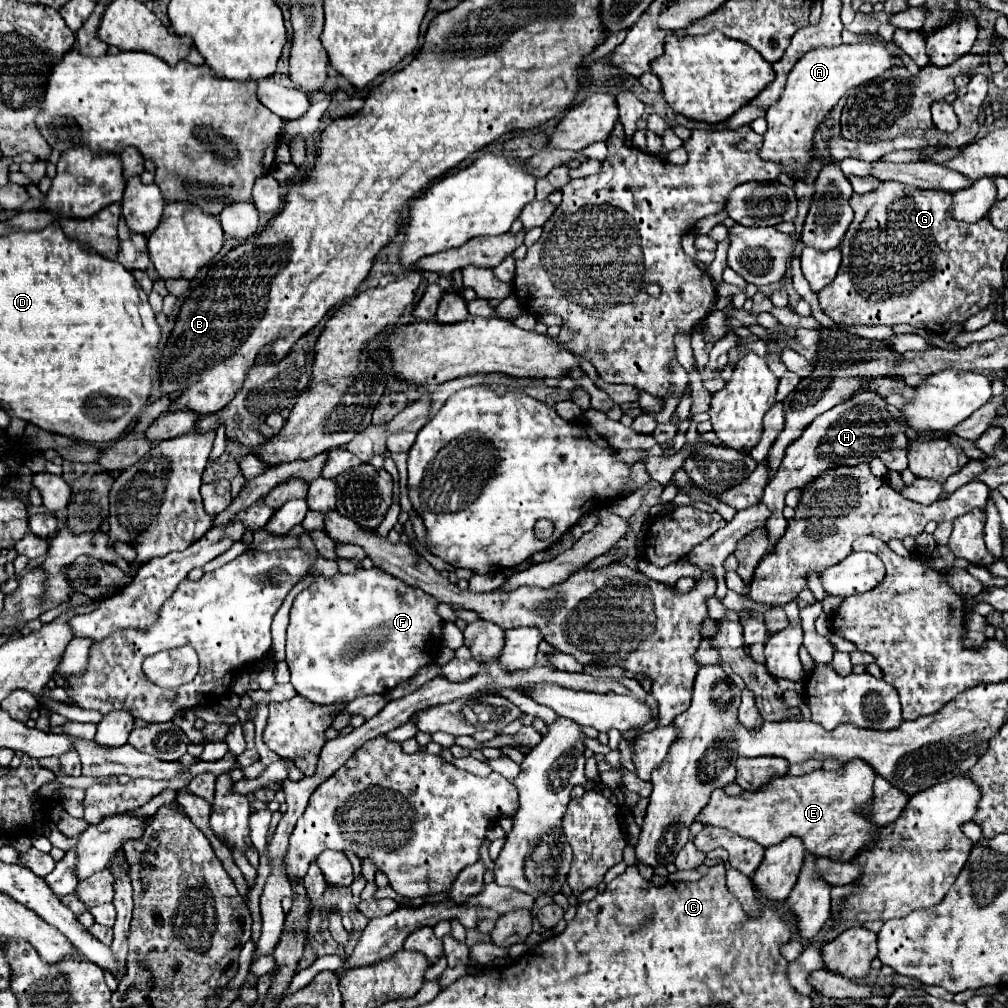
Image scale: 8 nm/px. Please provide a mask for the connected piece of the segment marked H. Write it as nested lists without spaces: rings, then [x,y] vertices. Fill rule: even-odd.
[[[860,390],[856,394],[856,400],[842,402],[828,412],[814,418],[814,422],[802,432],[798,440],[794,440],[788,446],[788,452],[776,472],[776,476],[766,486],[762,502],[772,508],[772,520],[768,520],[766,530],[770,536],[770,548],[776,546],[778,538],[786,532],[786,520],[782,516],[784,508],[784,496],[792,488],[804,488],[808,482],[820,478],[830,468],[838,466],[856,466],[860,462],[868,464],[870,458],[878,456],[884,448],[904,448],[908,444],[908,438],[904,434],[904,426],[900,422],[890,420],[890,412],[886,410],[886,400],[878,392],[866,392]]]

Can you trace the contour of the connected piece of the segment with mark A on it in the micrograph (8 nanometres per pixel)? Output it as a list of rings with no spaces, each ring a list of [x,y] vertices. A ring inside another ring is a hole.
[[[858,42],[850,46],[840,44],[836,48],[820,48],[808,52],[790,70],[782,96],[766,112],[768,130],[764,134],[760,158],[782,164],[792,180],[802,180],[810,160],[814,158],[814,132],[822,120],[838,104],[844,92],[858,84],[866,84],[876,76],[882,76],[892,66],[892,62],[894,58],[882,42]]]

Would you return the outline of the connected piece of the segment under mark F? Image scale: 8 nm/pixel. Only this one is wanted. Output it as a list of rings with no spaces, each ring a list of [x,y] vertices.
[[[358,566],[354,572],[350,574],[336,574],[332,578],[326,578],[326,576],[316,576],[316,580],[304,588],[296,598],[294,598],[294,604],[292,604],[292,610],[290,610],[290,624],[288,624],[288,636],[286,636],[286,662],[288,662],[288,668],[290,668],[290,674],[292,674],[292,686],[296,688],[296,692],[316,704],[334,704],[336,700],[344,700],[344,702],[352,702],[354,698],[358,696],[368,696],[368,694],[388,694],[392,688],[396,688],[400,682],[412,678],[422,666],[434,662],[434,658],[418,658],[418,656],[434,656],[440,648],[440,640],[442,640],[442,628],[444,628],[444,620],[438,616],[436,612],[436,606],[438,602],[436,600],[430,600],[428,594],[424,594],[422,590],[414,588],[414,586],[408,586],[404,584],[402,580],[390,576],[388,572],[382,572],[382,570],[376,570],[376,568],[362,568]]]

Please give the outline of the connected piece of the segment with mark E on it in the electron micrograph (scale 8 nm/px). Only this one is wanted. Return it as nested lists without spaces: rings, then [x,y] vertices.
[[[852,760],[844,770],[816,770],[806,776],[784,776],[760,790],[744,790],[738,796],[728,796],[724,788],[718,788],[710,794],[708,810],[702,810],[696,816],[696,822],[726,828],[742,838],[756,840],[764,848],[780,844],[790,836],[798,836],[812,856],[850,862],[860,848],[872,842],[874,832],[878,830],[866,816],[854,812],[856,808],[870,808],[874,778],[876,774],[868,764]]]

